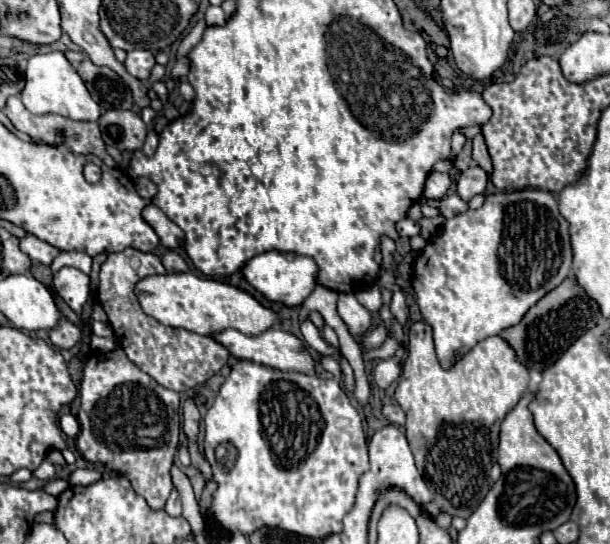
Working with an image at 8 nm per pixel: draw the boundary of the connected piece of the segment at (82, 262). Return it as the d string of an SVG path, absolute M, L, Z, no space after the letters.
M61 252L61 254L51 262L51 270L57 272L57 270L61 270L63 266L73 266L73 268L79 268L81 272L89 274L89 270L91 270L91 256L89 256L89 254L83 254L83 252Z

